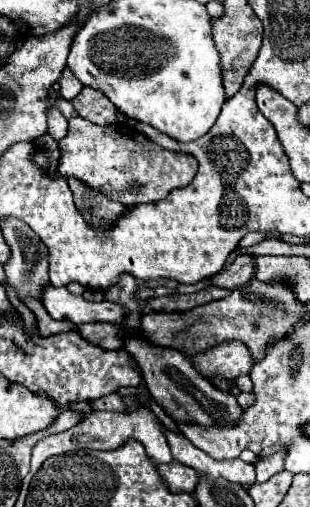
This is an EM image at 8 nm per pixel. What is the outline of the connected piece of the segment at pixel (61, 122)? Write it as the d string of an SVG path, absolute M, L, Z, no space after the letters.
M52 107L52 109L48 111L48 133L50 133L56 141L60 141L60 139L68 133L68 119L66 119L56 107Z

